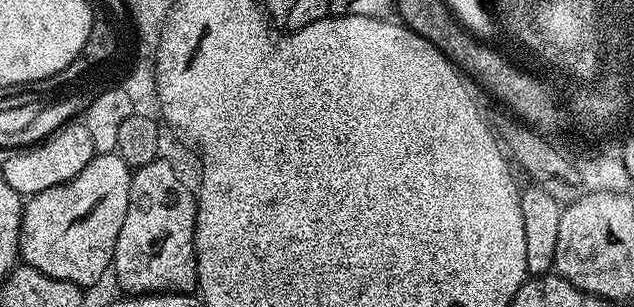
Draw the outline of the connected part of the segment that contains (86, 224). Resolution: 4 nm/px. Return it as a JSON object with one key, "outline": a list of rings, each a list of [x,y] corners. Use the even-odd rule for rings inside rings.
{"outline":[[[116,152],[97,153],[74,180],[29,197],[24,208],[24,223],[20,225],[20,258],[51,278],[66,280],[81,288],[94,285],[103,274],[109,273],[112,265],[118,232],[122,232],[122,220],[126,220],[126,208],[130,204],[132,175],[133,171]]]}

